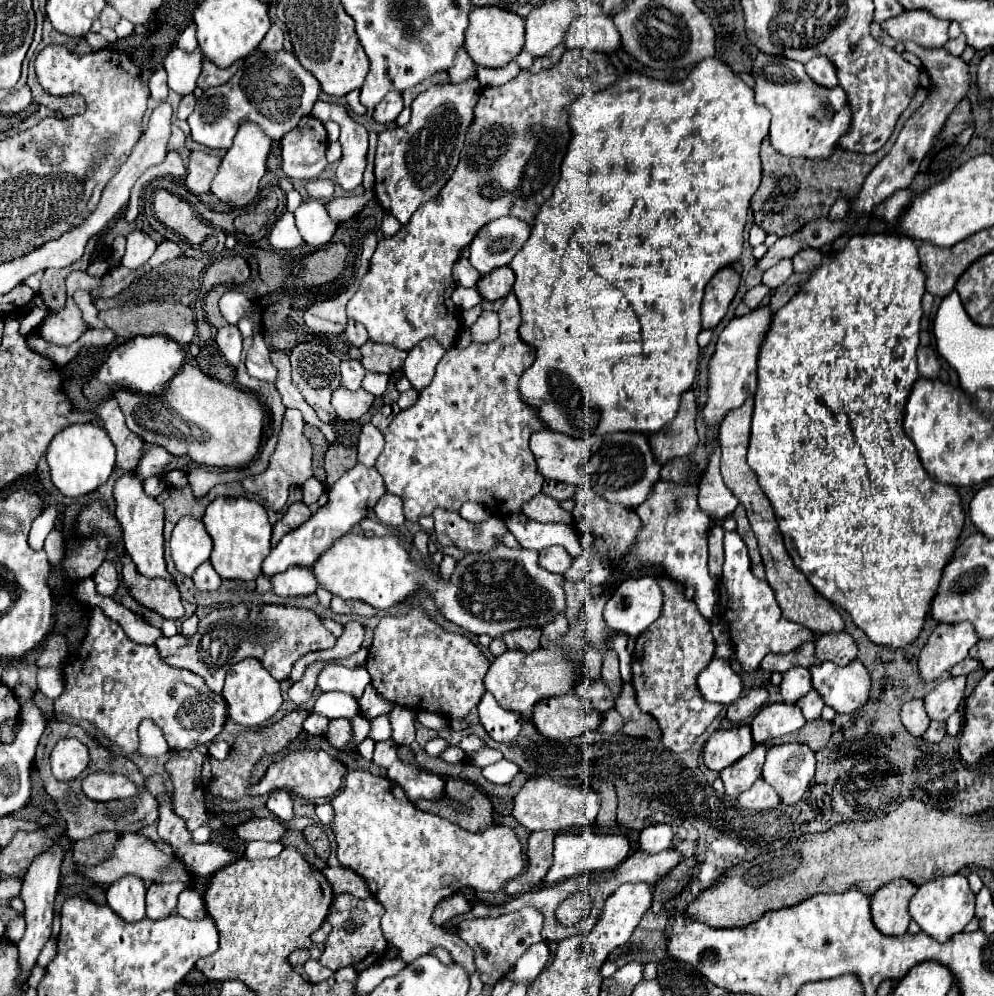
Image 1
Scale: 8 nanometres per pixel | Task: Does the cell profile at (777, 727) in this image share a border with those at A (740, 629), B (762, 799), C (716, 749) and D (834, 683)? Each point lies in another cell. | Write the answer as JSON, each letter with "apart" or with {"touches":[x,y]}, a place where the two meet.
{"A":"apart","B":"apart","C":{"touches":[751,734]},"D":"apart"}

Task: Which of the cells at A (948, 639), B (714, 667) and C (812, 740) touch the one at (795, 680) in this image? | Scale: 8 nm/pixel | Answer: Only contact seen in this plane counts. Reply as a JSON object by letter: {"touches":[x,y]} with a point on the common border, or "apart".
{"A":"apart","B":"apart","C":"apart"}

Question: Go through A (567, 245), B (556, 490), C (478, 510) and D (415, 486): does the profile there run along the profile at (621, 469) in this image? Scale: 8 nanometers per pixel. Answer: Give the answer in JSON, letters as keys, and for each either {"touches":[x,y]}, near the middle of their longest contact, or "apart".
{"A":{"touches":[595,434]},"B":{"touches":[561,481]},"C":"apart","D":{"touches":[533,453]}}

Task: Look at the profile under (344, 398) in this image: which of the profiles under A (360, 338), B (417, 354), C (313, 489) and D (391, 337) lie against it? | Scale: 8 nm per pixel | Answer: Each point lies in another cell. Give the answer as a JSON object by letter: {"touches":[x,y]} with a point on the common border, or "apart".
{"A":"apart","B":"apart","C":"apart","D":"apart"}

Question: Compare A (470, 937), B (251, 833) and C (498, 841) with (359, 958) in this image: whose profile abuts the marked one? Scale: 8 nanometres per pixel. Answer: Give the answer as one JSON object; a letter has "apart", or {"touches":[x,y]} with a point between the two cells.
{"A":"apart","B":"apart","C":{"touches":[381,917]}}

